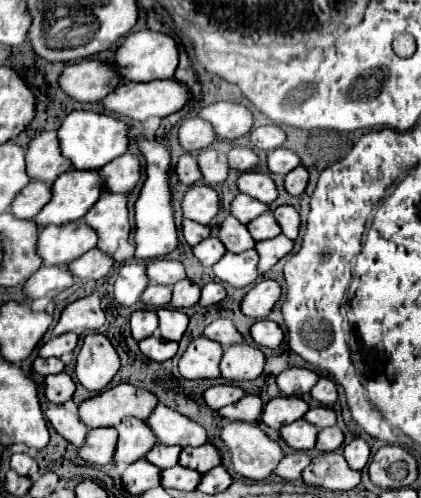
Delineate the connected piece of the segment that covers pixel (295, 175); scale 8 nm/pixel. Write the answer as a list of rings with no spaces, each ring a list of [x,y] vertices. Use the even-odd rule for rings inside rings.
[[[297,166],[285,176],[285,188],[291,196],[301,196],[305,192],[307,182],[309,182],[309,172],[305,166]]]

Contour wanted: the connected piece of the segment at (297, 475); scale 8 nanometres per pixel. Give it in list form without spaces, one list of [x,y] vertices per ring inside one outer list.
[[[293,452],[279,462],[275,474],[287,482],[295,482],[301,480],[301,472],[307,464],[311,464],[311,456],[307,452]]]

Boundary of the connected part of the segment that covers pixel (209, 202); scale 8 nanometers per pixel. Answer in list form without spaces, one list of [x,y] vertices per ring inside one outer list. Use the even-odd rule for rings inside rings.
[[[207,184],[193,186],[183,198],[183,216],[201,224],[209,224],[219,212],[219,194]]]

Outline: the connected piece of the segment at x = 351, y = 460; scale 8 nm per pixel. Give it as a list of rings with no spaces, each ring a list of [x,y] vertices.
[[[355,438],[353,442],[349,442],[345,446],[345,452],[343,452],[347,464],[353,470],[363,470],[367,460],[369,460],[369,454],[371,454],[371,446],[363,438]]]

